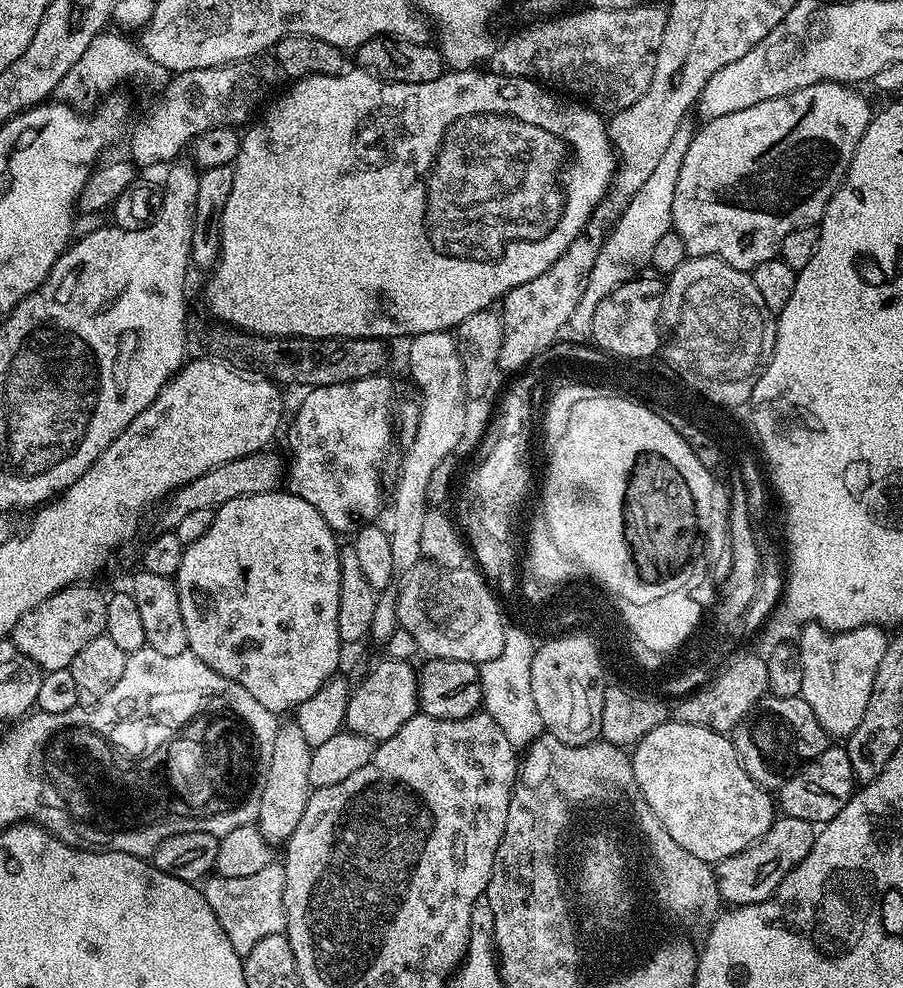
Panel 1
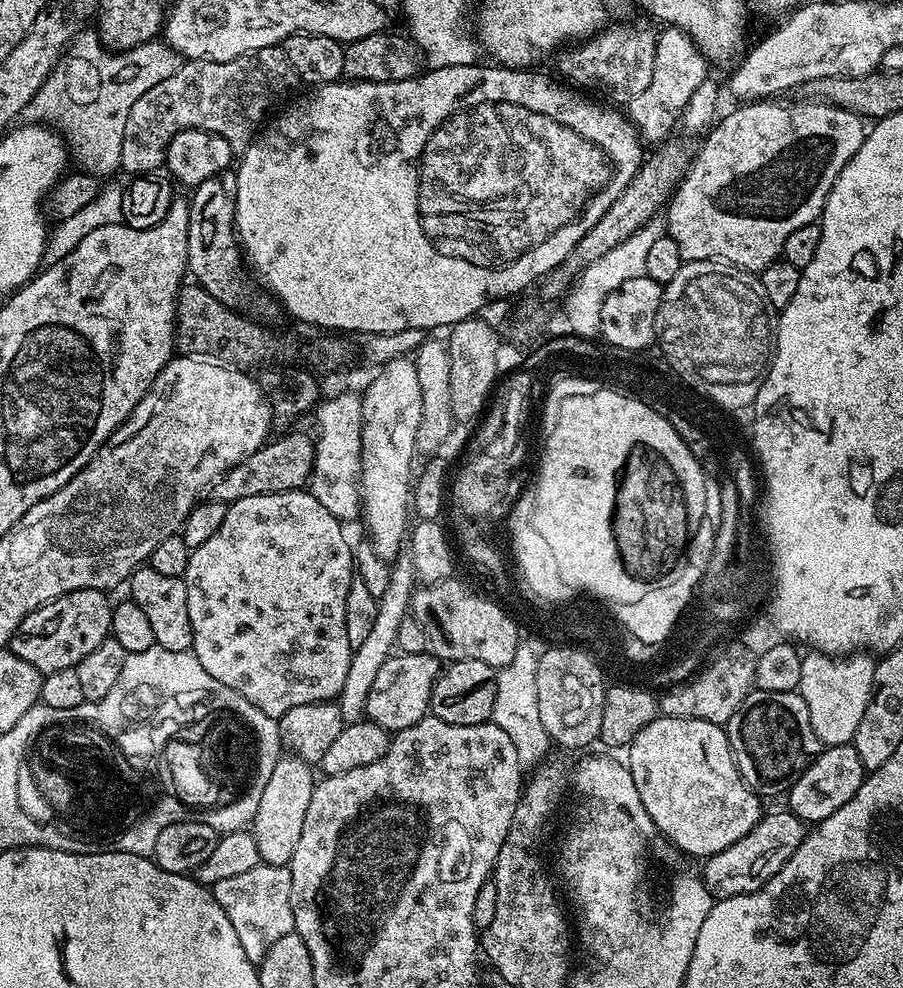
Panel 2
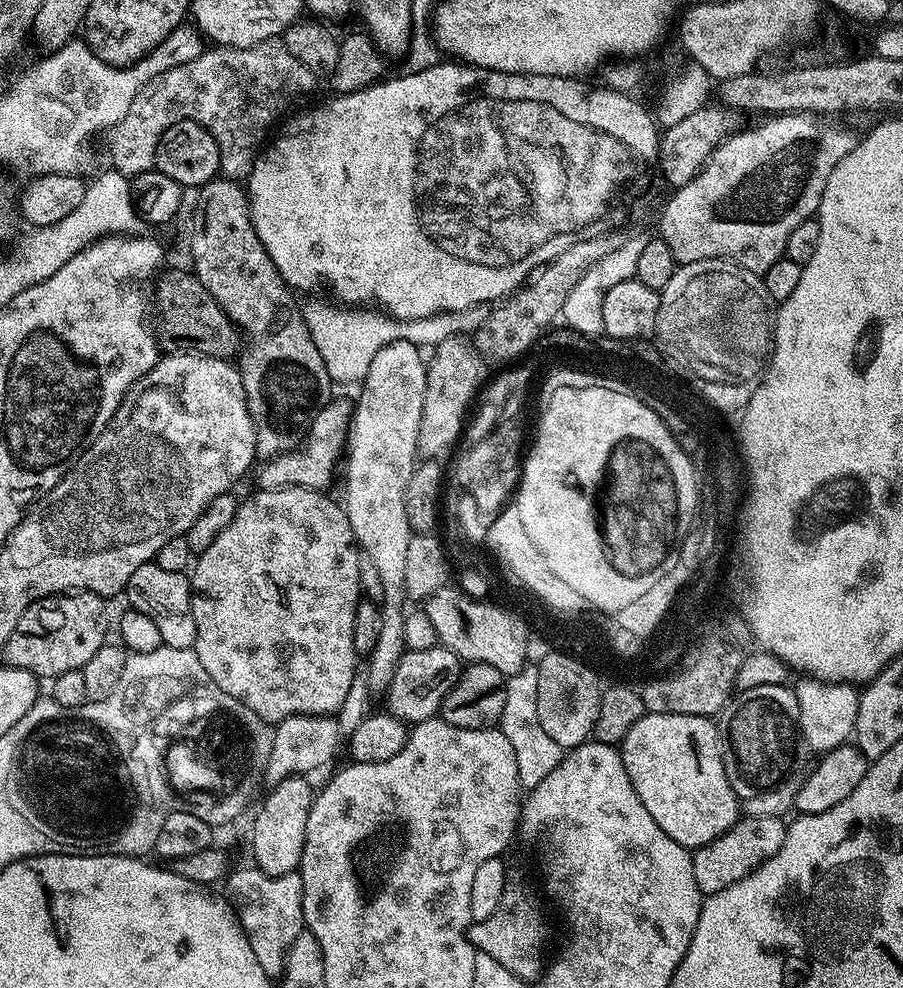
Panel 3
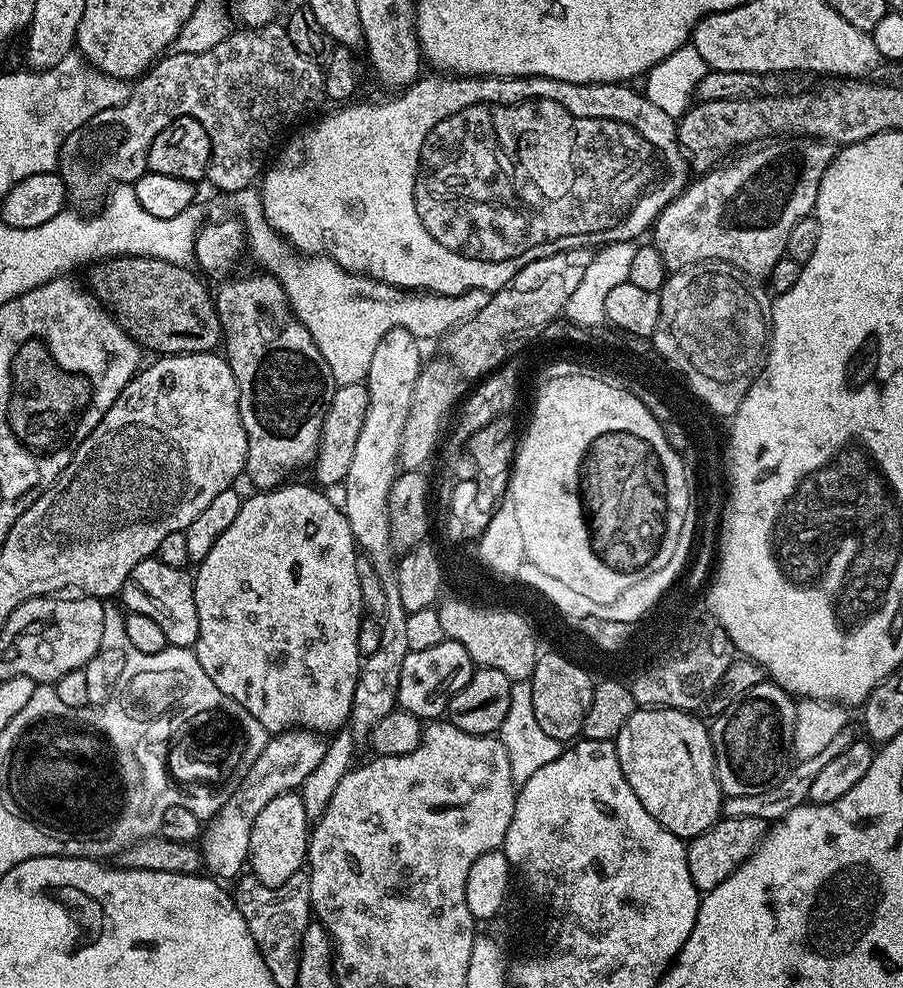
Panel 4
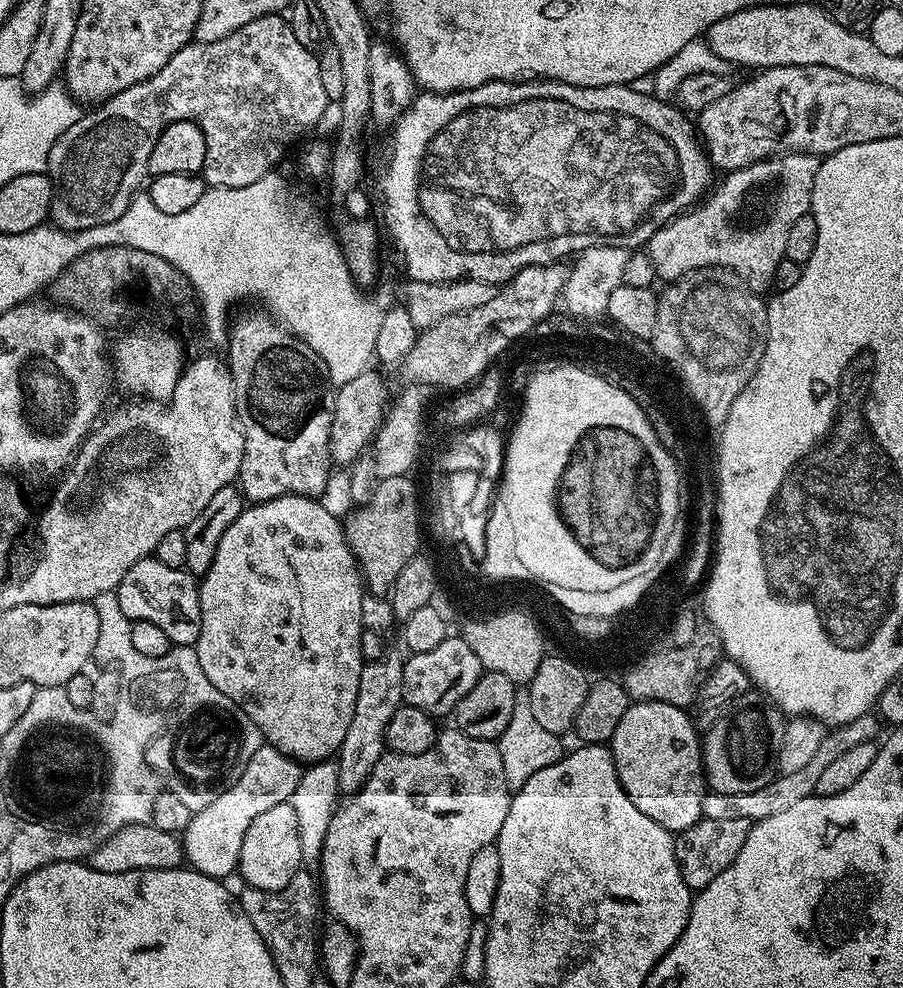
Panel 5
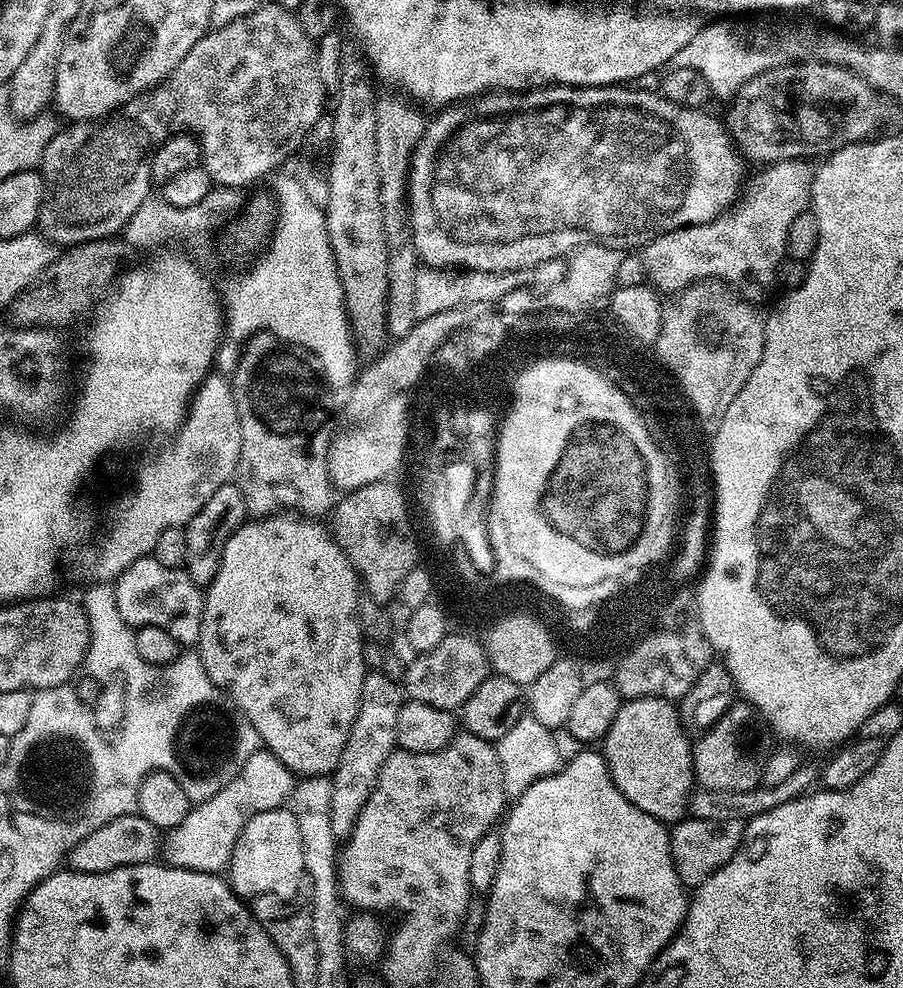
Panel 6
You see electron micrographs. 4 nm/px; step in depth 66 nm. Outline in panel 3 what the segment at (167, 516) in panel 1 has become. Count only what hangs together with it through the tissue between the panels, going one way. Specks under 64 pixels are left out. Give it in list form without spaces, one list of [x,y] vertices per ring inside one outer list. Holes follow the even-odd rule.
[[[336,400],[323,405],[313,415],[310,427],[301,443],[289,452],[283,452],[277,456],[267,457],[255,469],[256,485],[260,490],[270,488],[315,488],[317,490],[327,489],[331,482],[332,475],[337,475],[338,465],[342,460],[342,453],[346,448],[348,438],[348,425],[352,419],[353,401]],[[340,460],[340,461],[339,461]],[[336,463],[337,468],[336,468]],[[264,464],[264,465],[262,465]],[[261,467],[261,468],[260,468]],[[260,468],[260,469],[259,469]]]

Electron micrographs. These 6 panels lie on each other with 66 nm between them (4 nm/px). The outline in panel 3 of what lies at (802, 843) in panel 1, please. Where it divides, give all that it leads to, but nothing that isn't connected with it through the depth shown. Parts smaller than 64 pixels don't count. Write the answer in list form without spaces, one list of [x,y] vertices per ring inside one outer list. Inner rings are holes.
[[[741,815],[734,827],[726,830],[726,834],[692,852],[694,882],[698,882],[701,897],[718,894],[718,890],[734,886],[734,882],[746,878],[755,868],[762,867],[767,860],[774,858],[774,854],[778,854],[778,850],[782,850],[787,836],[788,824],[779,816]]]

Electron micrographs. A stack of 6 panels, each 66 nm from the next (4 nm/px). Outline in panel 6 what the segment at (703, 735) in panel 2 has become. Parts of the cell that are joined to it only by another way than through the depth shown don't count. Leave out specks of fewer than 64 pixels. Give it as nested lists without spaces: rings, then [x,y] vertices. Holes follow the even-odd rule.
[[[659,696],[625,699],[602,741],[602,755],[614,786],[638,810],[661,822],[679,821],[688,812],[688,798],[694,791],[694,744],[683,727],[675,703]]]

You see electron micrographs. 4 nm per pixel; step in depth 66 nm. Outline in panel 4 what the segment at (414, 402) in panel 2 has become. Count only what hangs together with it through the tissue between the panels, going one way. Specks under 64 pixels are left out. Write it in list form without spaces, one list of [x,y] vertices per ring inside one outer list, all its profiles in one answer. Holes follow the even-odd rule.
[[[394,327],[382,336],[370,360],[370,370],[364,381],[368,389],[368,405],[354,445],[354,458],[350,470],[342,481],[344,516],[350,522],[359,551],[372,561],[374,570],[386,590],[386,610],[380,620],[382,642],[374,654],[363,657],[360,666],[358,686],[354,690],[350,731],[358,742],[369,739],[374,726],[386,714],[397,711],[398,678],[402,678],[402,662],[408,653],[408,611],[398,598],[398,578],[394,563],[390,518],[388,517],[388,495],[390,486],[398,475],[400,442],[404,439],[406,418],[410,414],[410,402],[414,398],[414,388],[420,377],[422,359],[421,343],[416,336],[402,327]]]

